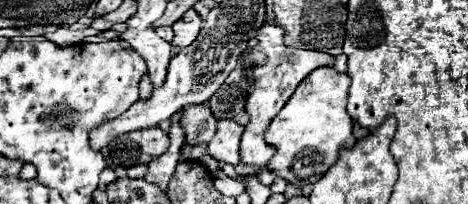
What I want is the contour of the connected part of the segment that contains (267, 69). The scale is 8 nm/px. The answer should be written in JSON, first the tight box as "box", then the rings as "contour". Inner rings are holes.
{"box":[241,26,333,168],"contour":[[[263,26],[257,34],[259,44],[255,48],[247,48],[249,56],[245,60],[245,64],[251,66],[249,70],[249,80],[251,80],[251,88],[249,88],[249,96],[247,96],[247,104],[245,110],[249,114],[249,124],[245,126],[243,138],[241,138],[241,162],[255,166],[255,168],[267,168],[271,156],[275,156],[275,148],[271,148],[271,144],[265,142],[265,130],[269,128],[271,120],[279,114],[279,110],[285,106],[285,102],[289,100],[289,96],[295,92],[295,88],[299,86],[299,82],[315,68],[319,66],[331,66],[333,64],[333,56],[317,52],[317,50],[291,50],[283,44],[283,30],[279,26]]]}

